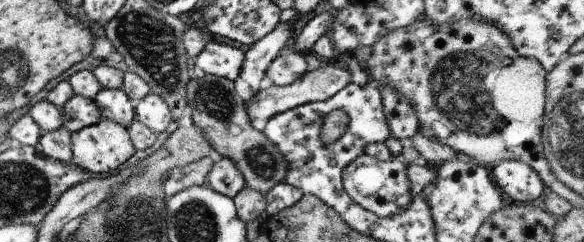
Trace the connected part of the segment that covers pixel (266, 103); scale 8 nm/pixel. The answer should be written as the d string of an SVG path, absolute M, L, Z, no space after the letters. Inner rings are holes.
M321 64L320 67L307 71L297 77L291 84L285 86L275 86L265 84L259 92L244 102L245 114L249 118L249 122L257 122L257 120L267 119L277 113L285 112L294 106L305 103L324 101L331 98L338 90L345 87L350 82L349 72L340 64Z

